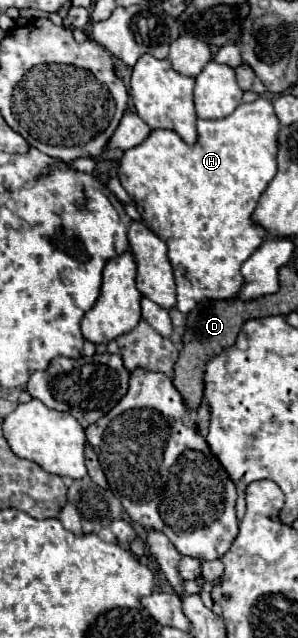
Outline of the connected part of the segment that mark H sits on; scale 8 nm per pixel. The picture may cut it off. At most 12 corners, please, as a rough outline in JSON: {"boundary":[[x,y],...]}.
{"boundary":[[272,101],[156,129],[118,179],[178,311],[234,299],[278,171]]}

